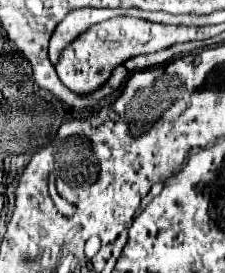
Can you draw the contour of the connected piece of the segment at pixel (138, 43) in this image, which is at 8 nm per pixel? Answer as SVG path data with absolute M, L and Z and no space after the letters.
M113 17L99 25L93 25L85 33L81 33L77 39L73 39L59 55L57 61L57 73L59 79L75 93L89 93L91 89L101 87L111 71L127 61L133 55L145 55L155 53L157 49L165 49L169 45L181 43L181 41L195 41L205 39L205 27L181 27L181 29L169 29L169 25L151 23L145 19L135 17Z

